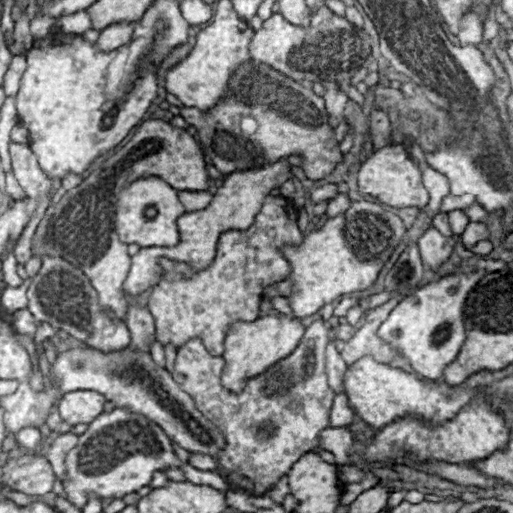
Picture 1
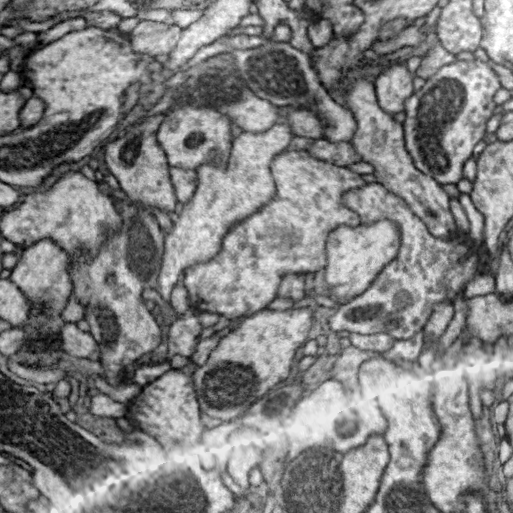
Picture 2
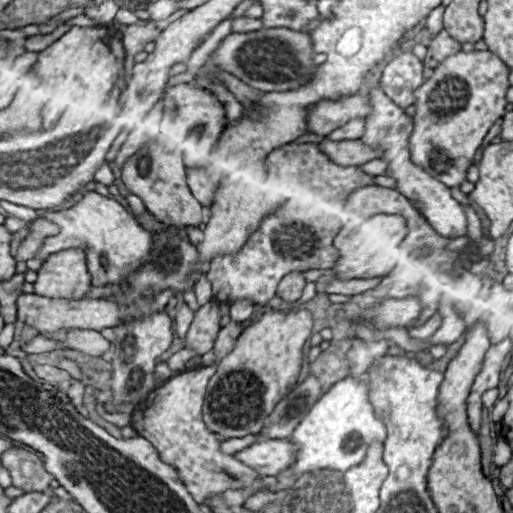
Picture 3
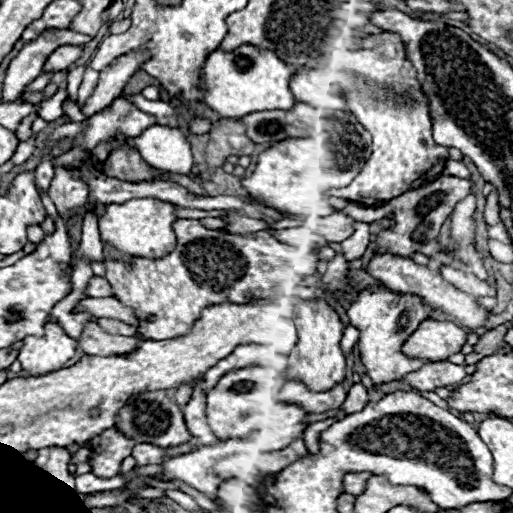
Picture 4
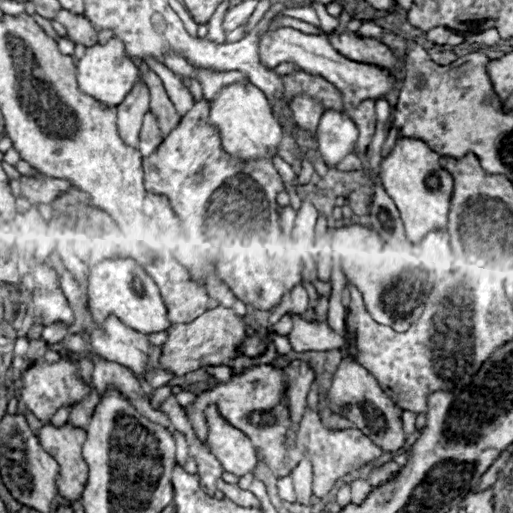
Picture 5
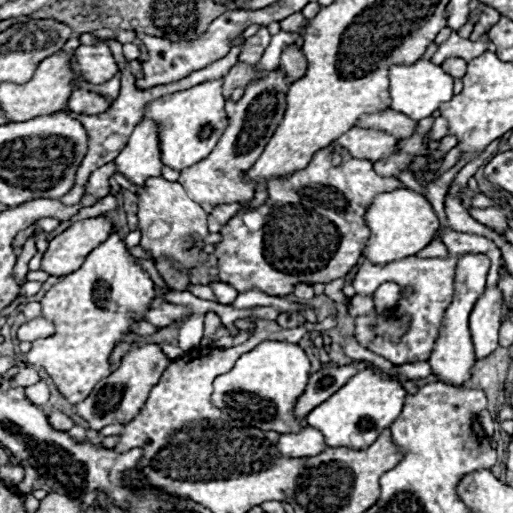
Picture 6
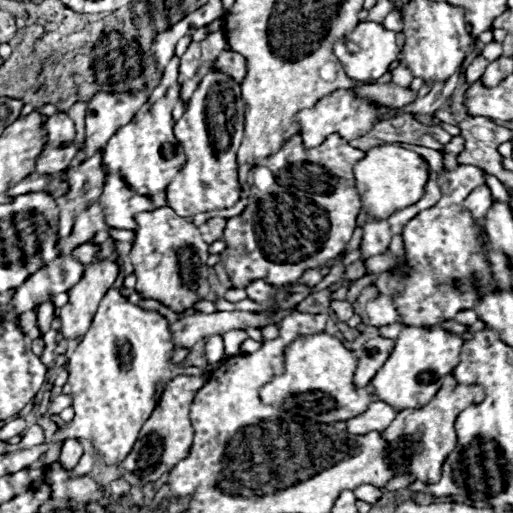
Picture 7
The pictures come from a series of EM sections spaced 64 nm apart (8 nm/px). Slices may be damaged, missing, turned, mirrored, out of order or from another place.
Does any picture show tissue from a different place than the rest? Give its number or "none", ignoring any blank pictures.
none

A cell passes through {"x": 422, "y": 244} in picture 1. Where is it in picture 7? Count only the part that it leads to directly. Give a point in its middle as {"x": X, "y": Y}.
{"x": 380, "y": 417}

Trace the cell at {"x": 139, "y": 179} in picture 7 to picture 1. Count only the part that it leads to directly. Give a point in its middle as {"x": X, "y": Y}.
{"x": 147, "y": 211}

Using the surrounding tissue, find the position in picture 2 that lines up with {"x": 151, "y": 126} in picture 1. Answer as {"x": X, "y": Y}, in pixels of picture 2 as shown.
{"x": 112, "y": 145}

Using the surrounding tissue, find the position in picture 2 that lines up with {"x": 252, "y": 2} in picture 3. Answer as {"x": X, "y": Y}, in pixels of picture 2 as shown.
{"x": 252, "y": 20}

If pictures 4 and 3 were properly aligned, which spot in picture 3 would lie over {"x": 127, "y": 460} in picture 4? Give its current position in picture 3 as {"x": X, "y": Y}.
{"x": 256, "y": 13}

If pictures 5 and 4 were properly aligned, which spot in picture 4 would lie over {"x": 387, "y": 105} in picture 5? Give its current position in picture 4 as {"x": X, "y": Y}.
{"x": 153, "y": 86}

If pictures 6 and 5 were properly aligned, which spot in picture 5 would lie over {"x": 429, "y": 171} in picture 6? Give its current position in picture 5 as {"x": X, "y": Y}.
{"x": 192, "y": 71}

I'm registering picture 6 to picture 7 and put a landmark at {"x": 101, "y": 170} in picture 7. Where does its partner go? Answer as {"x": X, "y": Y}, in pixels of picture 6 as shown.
{"x": 136, "y": 127}

